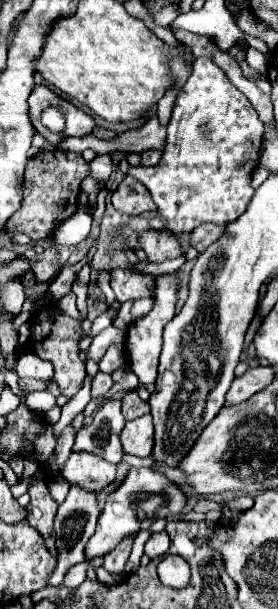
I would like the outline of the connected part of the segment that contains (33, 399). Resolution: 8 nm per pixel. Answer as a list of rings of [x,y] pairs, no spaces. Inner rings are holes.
[[[48,390],[46,392],[34,392],[34,394],[28,394],[26,404],[36,412],[48,412],[48,410],[56,408],[56,398]]]

